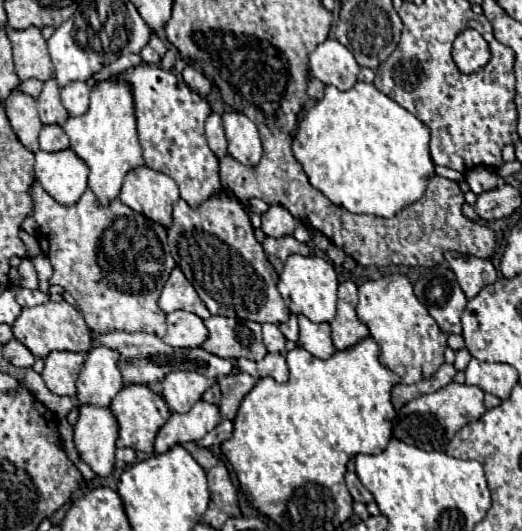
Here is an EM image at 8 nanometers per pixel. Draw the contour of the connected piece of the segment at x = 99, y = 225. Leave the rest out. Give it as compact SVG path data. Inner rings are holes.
M38 181L32 187L32 195L34 195L32 217L40 227L38 243L54 267L50 285L64 287L78 301L86 325L92 331L112 331L112 329L130 333L146 331L162 337L166 333L166 313L158 307L158 297L170 271L176 267L168 249L166 229L146 219L144 215L138 215L136 211L120 203L120 199L114 199L110 207L102 207L90 189L86 189L80 201L72 207L56 203L50 195L46 195L46 191Z

